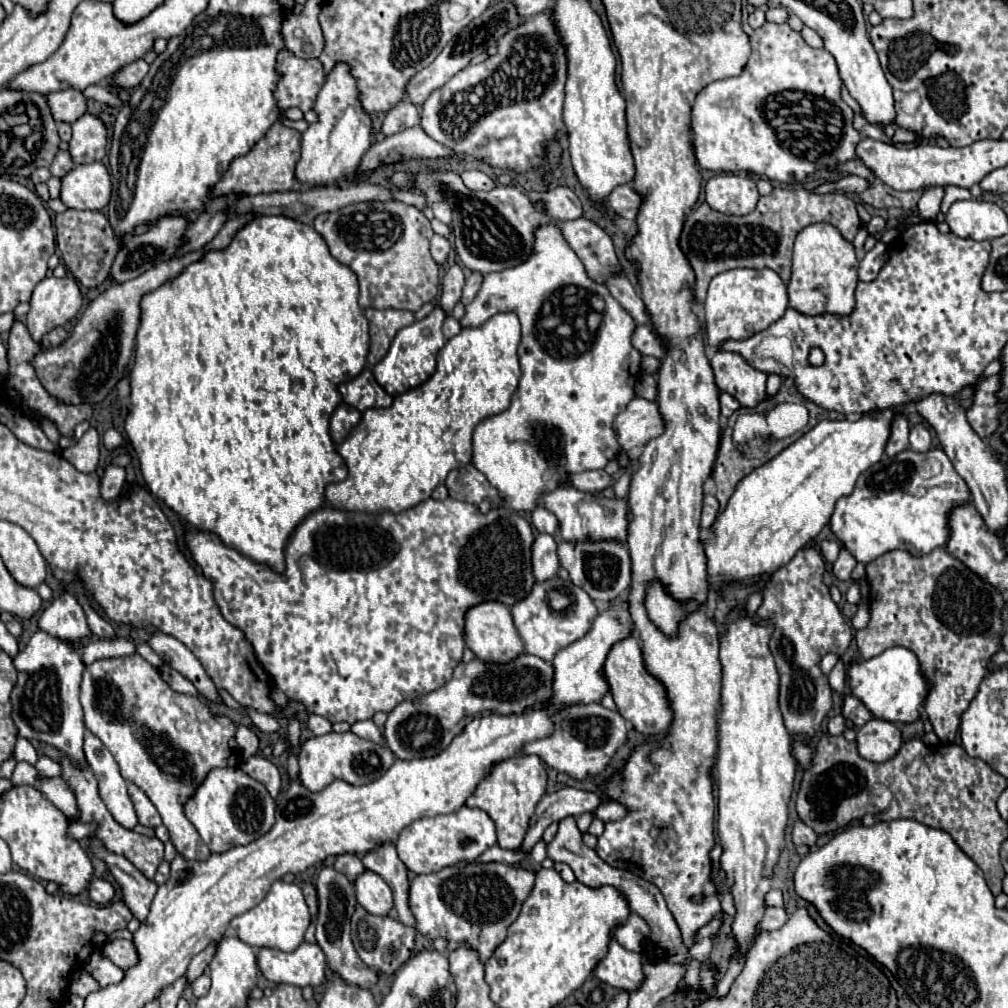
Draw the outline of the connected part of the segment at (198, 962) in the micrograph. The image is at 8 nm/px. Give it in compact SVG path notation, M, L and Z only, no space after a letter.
M212 943L210 947L206 947L206 951L198 953L198 955L190 961L190 965L188 965L188 969L186 969L186 981L188 981L188 983L194 983L194 981L204 973L204 969L206 969L208 963L210 963L210 959L214 957L214 949L216 949L216 943Z

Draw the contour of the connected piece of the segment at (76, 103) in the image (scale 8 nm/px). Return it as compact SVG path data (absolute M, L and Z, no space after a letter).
M76 89L50 93L46 97L46 101L52 111L54 121L74 123L78 117L82 117L86 113L86 99L84 99L82 91L76 91Z

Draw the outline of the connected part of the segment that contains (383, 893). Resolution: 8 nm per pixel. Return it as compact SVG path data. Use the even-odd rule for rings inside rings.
M366 869L364 873L360 873L356 877L356 897L358 903L372 915L386 915L394 903L392 903L392 891L390 887L384 883L384 879Z

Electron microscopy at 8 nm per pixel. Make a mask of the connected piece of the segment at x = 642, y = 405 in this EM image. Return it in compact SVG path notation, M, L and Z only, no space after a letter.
M634 397L628 407L614 419L614 433L624 451L646 445L650 439L662 435L664 421L658 413L658 405L642 397Z

